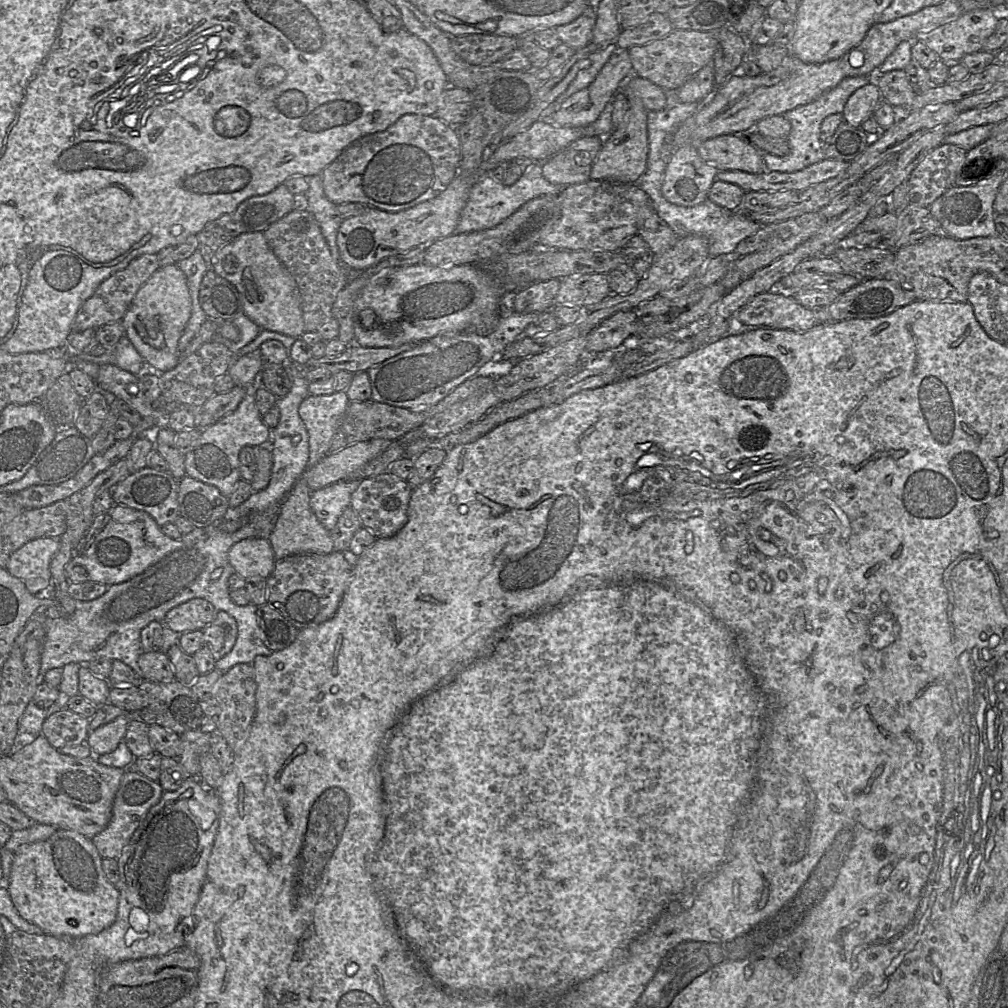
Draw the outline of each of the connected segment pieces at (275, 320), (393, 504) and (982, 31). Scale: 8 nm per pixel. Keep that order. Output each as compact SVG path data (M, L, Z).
M263 232L243 233L234 238L216 252L211 269L236 287L242 299L244 314L262 330L278 332L296 339L300 339L305 333L298 285L269 247Z
M385 472L363 479L351 495L350 507L357 511L362 525L376 538L388 538L394 536L407 523L412 491L408 481Z
M994 7L975 9L931 31L918 32L914 40L925 43L937 53L939 60L950 67L959 63L965 55L982 50L984 42L994 32L999 16L999 10Z

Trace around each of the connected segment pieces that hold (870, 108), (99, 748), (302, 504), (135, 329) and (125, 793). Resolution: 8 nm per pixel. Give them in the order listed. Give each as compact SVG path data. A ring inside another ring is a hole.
M871 81L850 96L843 111L844 121L860 127L863 121L874 115L881 100L882 95L876 81Z
M122 715L89 733L85 743L97 755L113 752L124 739L130 715Z
M306 470L282 501L280 511L275 519L274 528L269 535L269 541L277 560L295 554L330 554L335 551L331 532L321 524L311 509L310 496L312 491L304 480L305 472Z
M177 265L159 267L140 287L121 323L125 329L125 336L148 365L143 373L164 373L179 363L181 353L178 341L191 316L191 311L192 302L187 279Z
M125 770L113 800L111 819L105 829L91 839L102 858L119 858L123 848L150 808L159 802L163 792L158 781L151 780L136 770Z

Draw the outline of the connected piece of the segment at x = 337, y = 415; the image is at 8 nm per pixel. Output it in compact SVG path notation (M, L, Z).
M347 393L308 396L299 406L299 416L309 436L307 469L329 454L331 442L345 417L350 400Z

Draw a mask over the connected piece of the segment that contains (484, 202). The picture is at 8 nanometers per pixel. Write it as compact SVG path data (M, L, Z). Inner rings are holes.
M533 162L522 173L521 177L511 186L496 181L490 173L485 173L473 185L460 218L455 233L470 233L491 229L514 214L523 204L531 199L551 194L557 195L563 187L550 183L542 174L540 162Z

